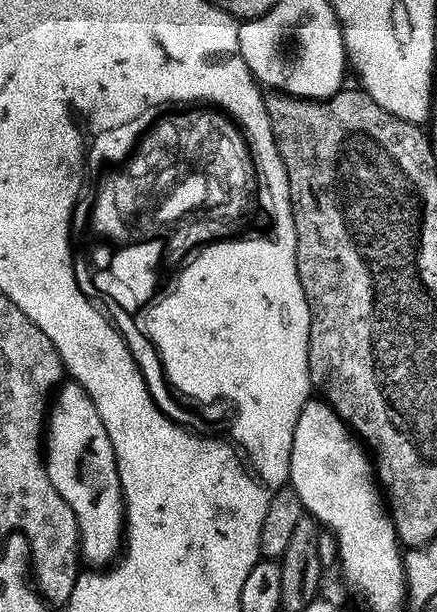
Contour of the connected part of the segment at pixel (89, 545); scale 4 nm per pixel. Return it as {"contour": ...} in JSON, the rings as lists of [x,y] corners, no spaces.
{"contour":[[[68,380],[60,384],[53,397],[49,409],[49,420],[45,425],[45,460],[47,474],[57,487],[61,499],[73,507],[75,518],[79,524],[79,539],[81,542],[81,557],[84,562],[92,561],[92,566],[103,567],[116,560],[125,537],[125,506],[123,503],[123,488],[119,482],[119,472],[115,462],[113,443],[109,443],[109,435],[101,423],[101,415],[97,415],[97,407],[89,399],[89,395],[79,386],[78,381]]]}

